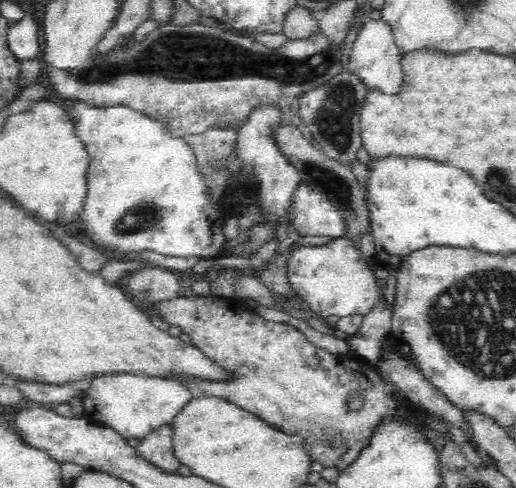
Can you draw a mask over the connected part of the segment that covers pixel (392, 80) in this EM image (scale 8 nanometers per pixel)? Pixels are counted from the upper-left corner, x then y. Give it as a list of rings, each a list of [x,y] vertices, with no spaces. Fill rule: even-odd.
[[[382,18],[378,20],[366,19],[360,24],[359,32],[353,40],[351,53],[348,57],[352,74],[359,76],[370,91],[381,91],[384,94],[397,94],[404,82],[402,70],[403,55],[399,51],[391,25]]]

